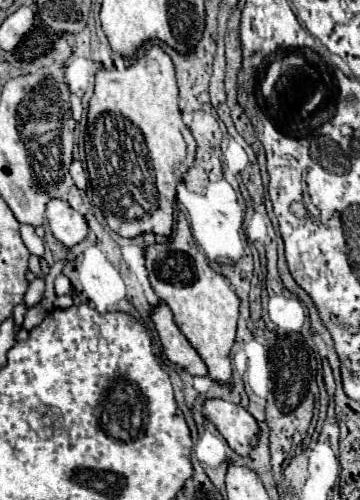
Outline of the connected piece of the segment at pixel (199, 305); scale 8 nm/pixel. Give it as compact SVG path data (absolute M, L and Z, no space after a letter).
M178 214L176 240L170 242L170 248L168 246L148 248L146 268L154 292L162 302L170 306L176 326L182 330L182 334L192 344L192 348L200 354L200 358L208 366L208 378L212 378L218 384L230 386L230 378L232 378L230 350L236 336L240 300L236 292L232 292L230 282L208 266L206 256L198 250L192 238L184 214Z

